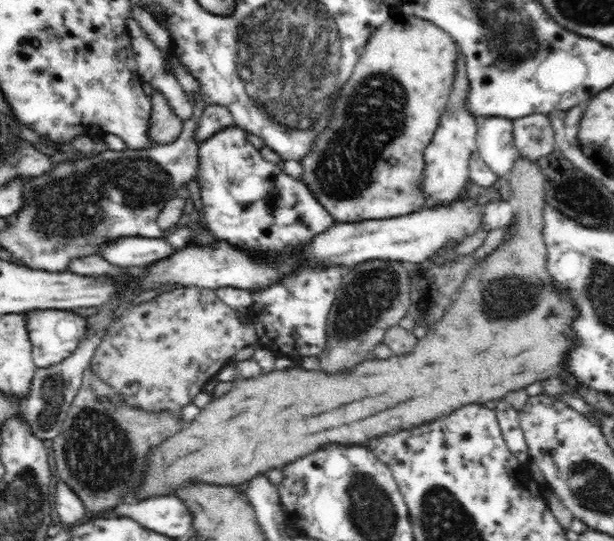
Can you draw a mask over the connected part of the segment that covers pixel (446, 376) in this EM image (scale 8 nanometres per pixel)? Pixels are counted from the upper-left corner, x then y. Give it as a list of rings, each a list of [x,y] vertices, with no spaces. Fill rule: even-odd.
[[[519,157],[510,171],[509,186],[512,190],[513,196],[518,199],[518,212],[515,214],[516,223],[514,223],[514,237],[505,241],[505,245],[499,245],[487,257],[479,260],[475,266],[473,273],[468,273],[462,287],[456,291],[453,296],[452,303],[450,303],[447,311],[442,319],[438,320],[436,324],[427,328],[428,333],[424,339],[420,339],[416,343],[416,349],[404,357],[392,357],[392,359],[376,359],[376,361],[364,361],[358,367],[354,367],[352,371],[346,373],[324,373],[324,371],[306,371],[306,369],[298,369],[298,364],[295,367],[287,368],[284,371],[270,371],[270,373],[263,373],[250,379],[242,379],[236,381],[231,391],[222,395],[220,398],[213,398],[211,403],[201,409],[201,413],[197,415],[182,431],[178,431],[178,435],[172,435],[170,439],[166,439],[162,443],[162,447],[156,447],[152,457],[150,457],[150,471],[146,475],[144,485],[136,491],[136,499],[140,501],[142,497],[152,497],[152,495],[168,495],[172,489],[180,487],[184,481],[202,482],[206,484],[214,484],[215,486],[237,486],[240,483],[250,481],[257,475],[264,474],[268,470],[274,468],[283,468],[286,464],[292,463],[294,460],[304,457],[312,451],[320,450],[329,444],[339,445],[358,445],[366,439],[370,440],[385,434],[391,434],[401,431],[404,428],[413,428],[424,422],[431,422],[443,416],[449,415],[451,412],[458,410],[460,407],[474,403],[485,403],[487,401],[494,401],[494,399],[502,399],[508,391],[514,389],[522,389],[530,383],[554,377],[558,373],[562,373],[564,369],[564,355],[570,349],[570,323],[577,316],[577,311],[574,311],[571,301],[564,301],[564,297],[560,297],[559,291],[553,286],[553,279],[547,270],[547,255],[545,241],[543,240],[543,215],[542,207],[544,207],[544,175],[540,172],[539,165],[536,161],[530,161]]]

